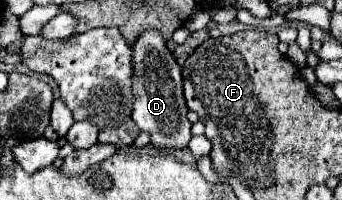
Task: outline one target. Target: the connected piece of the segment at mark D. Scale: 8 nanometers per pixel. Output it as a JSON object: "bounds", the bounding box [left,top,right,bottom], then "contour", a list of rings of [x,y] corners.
{"bounds":[132,28,190,148],"contour":[[[154,28],[142,32],[134,44],[132,44],[132,120],[138,124],[140,130],[150,132],[152,136],[152,144],[158,148],[186,148],[188,140],[190,140],[190,122],[186,120],[186,102],[184,102],[184,94],[182,94],[182,68],[176,62],[174,54],[168,50],[166,40],[162,38],[162,34]]]}

